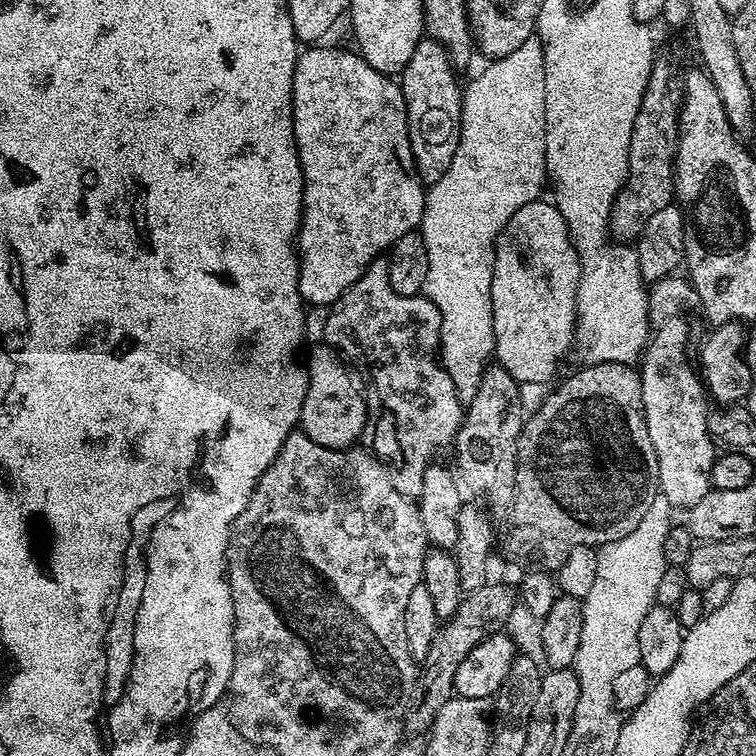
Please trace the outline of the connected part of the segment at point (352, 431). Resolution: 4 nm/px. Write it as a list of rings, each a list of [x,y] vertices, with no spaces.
[[[325,344],[315,345],[309,360],[306,360],[306,371],[308,373],[308,386],[306,398],[303,399],[302,414],[300,415],[300,428],[308,437],[318,445],[326,446],[330,449],[343,450],[353,447],[359,440],[358,436],[367,427],[368,407],[367,399],[363,391],[358,390],[355,377],[350,376],[351,371],[345,366],[341,360],[339,353],[335,349]]]

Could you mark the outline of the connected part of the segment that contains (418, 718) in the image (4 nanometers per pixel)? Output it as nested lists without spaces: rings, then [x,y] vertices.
[[[489,582],[483,584],[478,590],[467,593],[461,599],[458,610],[448,621],[441,623],[436,629],[434,642],[430,642],[430,654],[426,654],[423,663],[430,666],[436,664],[436,673],[432,676],[432,681],[428,684],[428,689],[424,692],[424,697],[419,697],[414,711],[406,721],[406,728],[409,733],[427,733],[432,727],[432,720],[436,717],[437,710],[451,700],[454,695],[452,683],[454,674],[458,674],[458,666],[478,642],[482,642],[487,636],[497,635],[505,627],[507,619],[510,618],[511,611],[518,605],[518,596],[504,584]]]

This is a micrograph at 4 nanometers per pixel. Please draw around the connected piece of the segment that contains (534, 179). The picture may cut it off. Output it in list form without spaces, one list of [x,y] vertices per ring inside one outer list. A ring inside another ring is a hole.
[[[533,34],[518,46],[518,50],[505,56],[493,59],[489,68],[484,68],[469,84],[465,83],[462,88],[462,118],[460,119],[460,137],[458,138],[458,150],[454,150],[454,159],[450,162],[450,167],[446,169],[446,174],[438,178],[427,189],[424,198],[424,217],[420,220],[419,234],[426,242],[428,251],[428,265],[426,266],[426,282],[424,283],[423,295],[427,296],[434,306],[442,314],[442,330],[440,331],[440,342],[442,345],[442,363],[446,374],[454,382],[458,390],[458,398],[461,402],[467,402],[474,398],[478,390],[478,382],[482,382],[484,369],[488,367],[496,351],[496,339],[494,338],[494,314],[492,313],[492,295],[490,286],[492,285],[492,275],[494,274],[494,258],[496,257],[496,242],[500,238],[500,232],[508,225],[510,218],[522,206],[526,206],[532,200],[541,199],[543,190],[546,188],[548,171],[546,170],[546,66],[544,65],[544,47],[540,37]]]

